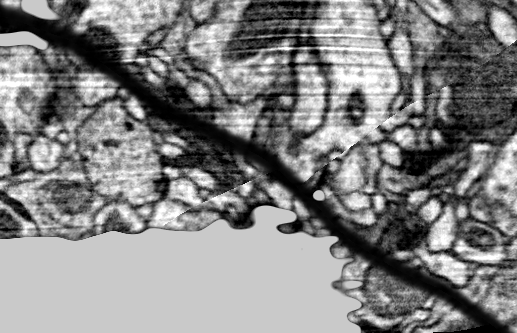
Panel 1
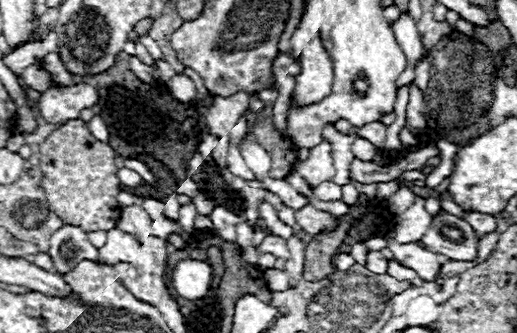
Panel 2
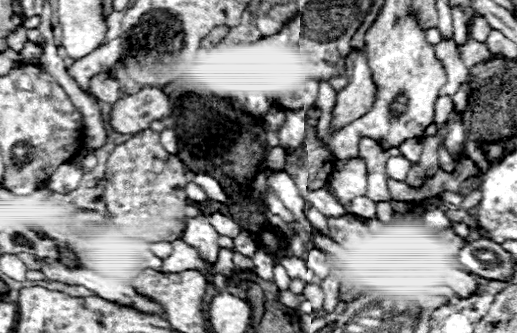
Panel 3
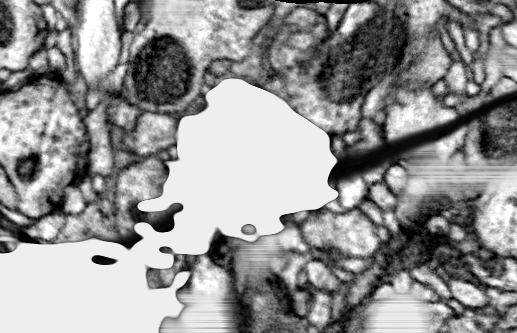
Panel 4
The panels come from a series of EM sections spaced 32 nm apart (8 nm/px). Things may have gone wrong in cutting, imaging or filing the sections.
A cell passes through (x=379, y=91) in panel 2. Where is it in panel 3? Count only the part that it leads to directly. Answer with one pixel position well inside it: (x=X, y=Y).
(x=405, y=67)

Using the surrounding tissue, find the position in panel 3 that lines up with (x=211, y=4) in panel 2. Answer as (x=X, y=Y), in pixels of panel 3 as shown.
(x=287, y=20)

